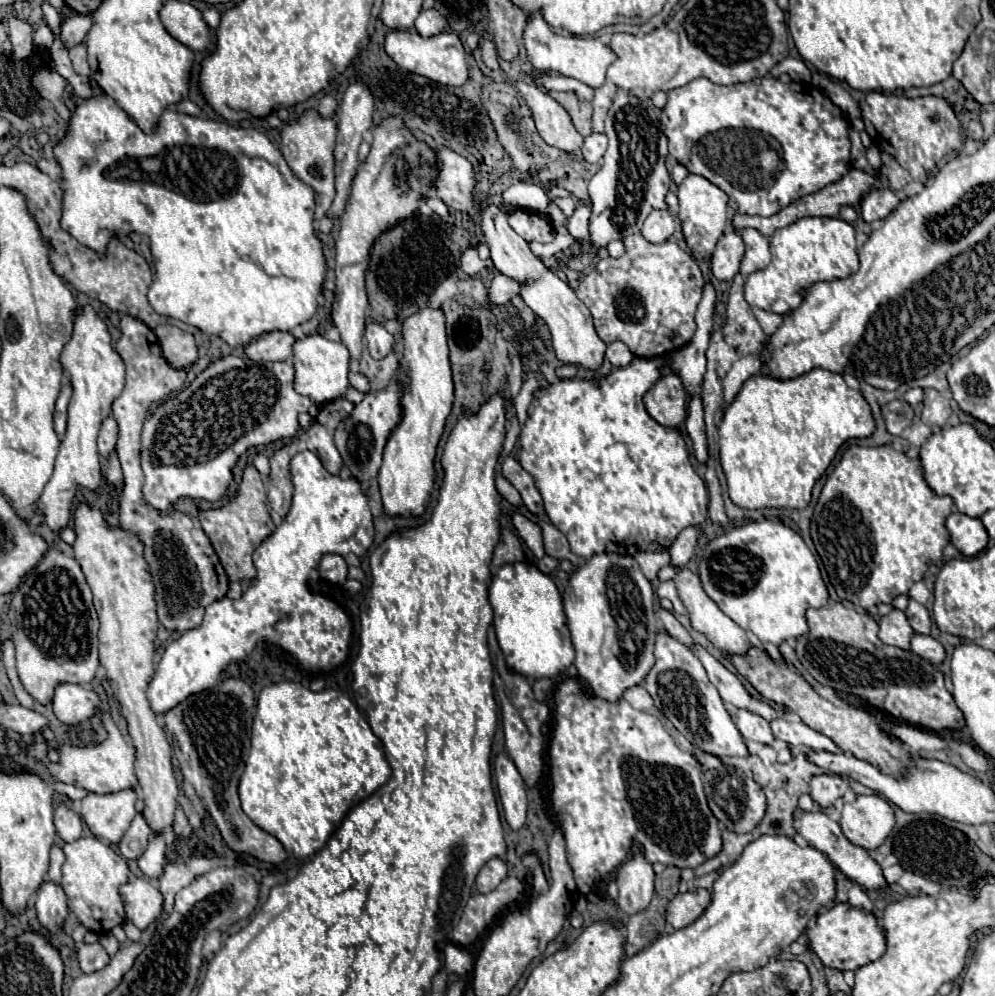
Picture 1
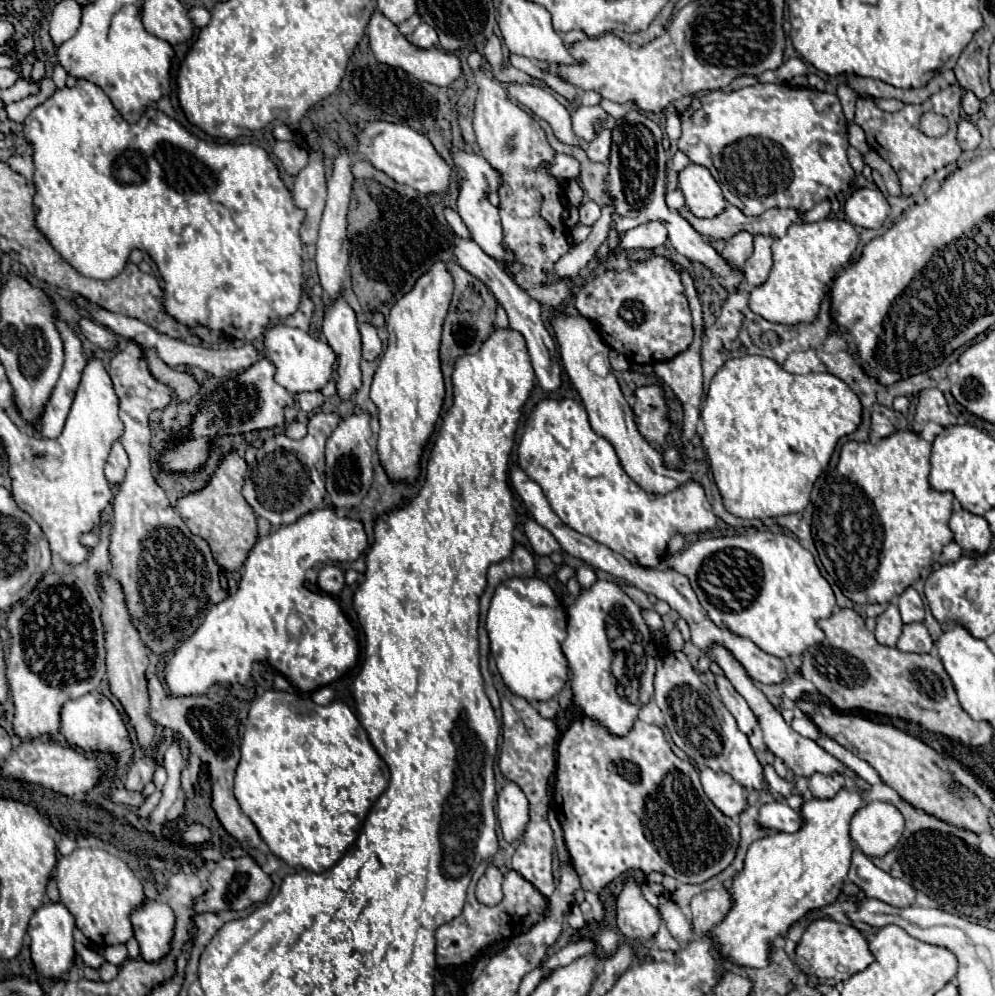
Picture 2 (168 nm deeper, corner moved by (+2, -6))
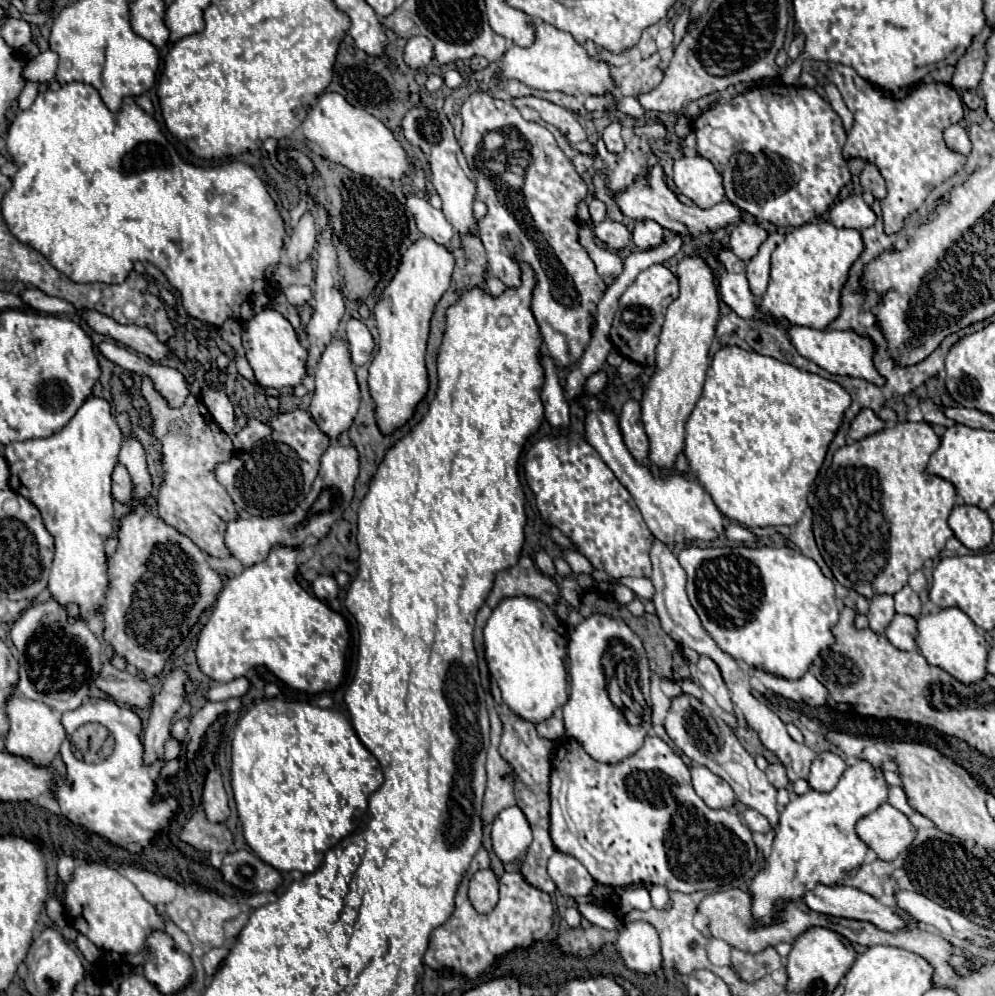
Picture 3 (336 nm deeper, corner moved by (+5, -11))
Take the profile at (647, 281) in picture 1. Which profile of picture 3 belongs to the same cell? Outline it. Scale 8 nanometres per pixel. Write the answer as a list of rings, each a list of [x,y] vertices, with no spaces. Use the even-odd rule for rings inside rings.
[[[654,264],[636,276],[636,280],[626,288],[618,302],[610,330],[610,340],[622,356],[642,366],[654,366],[654,348],[658,344],[666,308],[670,306],[674,296],[678,296],[678,278],[666,266]]]

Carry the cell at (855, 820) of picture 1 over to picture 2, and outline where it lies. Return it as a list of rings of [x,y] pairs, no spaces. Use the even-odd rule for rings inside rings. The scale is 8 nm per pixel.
[[[869,801],[851,821],[851,839],[867,857],[883,857],[903,833],[903,815],[883,801]]]

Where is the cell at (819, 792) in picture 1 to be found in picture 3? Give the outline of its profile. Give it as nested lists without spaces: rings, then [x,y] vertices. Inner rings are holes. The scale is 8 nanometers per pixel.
[[[820,752],[816,756],[816,760],[812,762],[808,782],[818,792],[830,792],[830,788],[834,788],[838,784],[840,776],[842,776],[842,772],[846,768],[848,768],[846,762],[838,754],[834,754],[834,752]]]

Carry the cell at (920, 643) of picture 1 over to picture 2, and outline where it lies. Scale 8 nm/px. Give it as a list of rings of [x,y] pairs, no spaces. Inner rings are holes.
[[[923,623],[903,625],[903,633],[897,641],[897,649],[907,651],[907,653],[931,653],[933,639],[927,633]]]

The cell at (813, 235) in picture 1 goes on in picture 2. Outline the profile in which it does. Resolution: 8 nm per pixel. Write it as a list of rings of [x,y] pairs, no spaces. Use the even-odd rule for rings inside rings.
[[[845,219],[791,225],[783,239],[773,241],[773,269],[769,279],[751,291],[751,311],[771,323],[783,325],[813,321],[819,311],[821,295],[825,295],[825,289],[833,281],[835,273],[849,261],[857,243],[859,235]]]

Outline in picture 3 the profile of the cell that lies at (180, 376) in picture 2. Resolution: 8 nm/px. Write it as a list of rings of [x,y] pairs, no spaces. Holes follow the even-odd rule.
[[[142,378],[140,396],[148,402],[148,408],[150,408],[152,436],[162,442],[162,470],[164,470],[164,476],[162,476],[162,484],[160,484],[158,494],[156,494],[158,516],[168,526],[172,526],[178,532],[182,532],[184,536],[188,536],[206,554],[216,556],[216,558],[230,556],[230,552],[226,552],[226,546],[224,546],[224,530],[226,530],[226,524],[230,520],[234,520],[234,516],[238,516],[238,514],[234,510],[234,504],[232,504],[230,494],[226,492],[226,488],[222,488],[222,484],[218,484],[218,480],[214,476],[214,466],[222,460],[228,460],[234,454],[232,440],[226,434],[222,434],[220,426],[212,420],[208,408],[194,394],[188,396],[188,400],[182,408],[170,408],[166,404],[166,400],[162,400],[162,396],[158,396],[158,392],[154,392],[154,386],[150,384],[150,380]]]

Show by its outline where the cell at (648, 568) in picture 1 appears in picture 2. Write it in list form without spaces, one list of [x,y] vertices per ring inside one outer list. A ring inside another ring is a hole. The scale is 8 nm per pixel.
[[[755,531],[747,535],[699,539],[683,553],[667,555],[657,565],[657,569],[661,571],[669,571],[669,567],[689,577],[691,587],[699,597],[699,603],[713,623],[717,623],[719,627],[729,627],[733,633],[751,639],[759,649],[769,655],[801,655],[807,647],[811,647],[813,643],[821,643],[821,639],[825,637],[823,631],[817,627],[817,619],[831,615],[835,607],[835,595],[831,591],[831,585],[821,577],[813,555],[789,535]]]

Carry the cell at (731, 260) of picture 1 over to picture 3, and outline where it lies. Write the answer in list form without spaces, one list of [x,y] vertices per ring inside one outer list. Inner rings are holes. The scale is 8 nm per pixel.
[[[740,222],[738,226],[734,226],[734,230],[730,234],[730,250],[738,258],[748,262],[750,258],[754,258],[758,254],[758,248],[766,238],[768,238],[768,232],[760,224]]]

